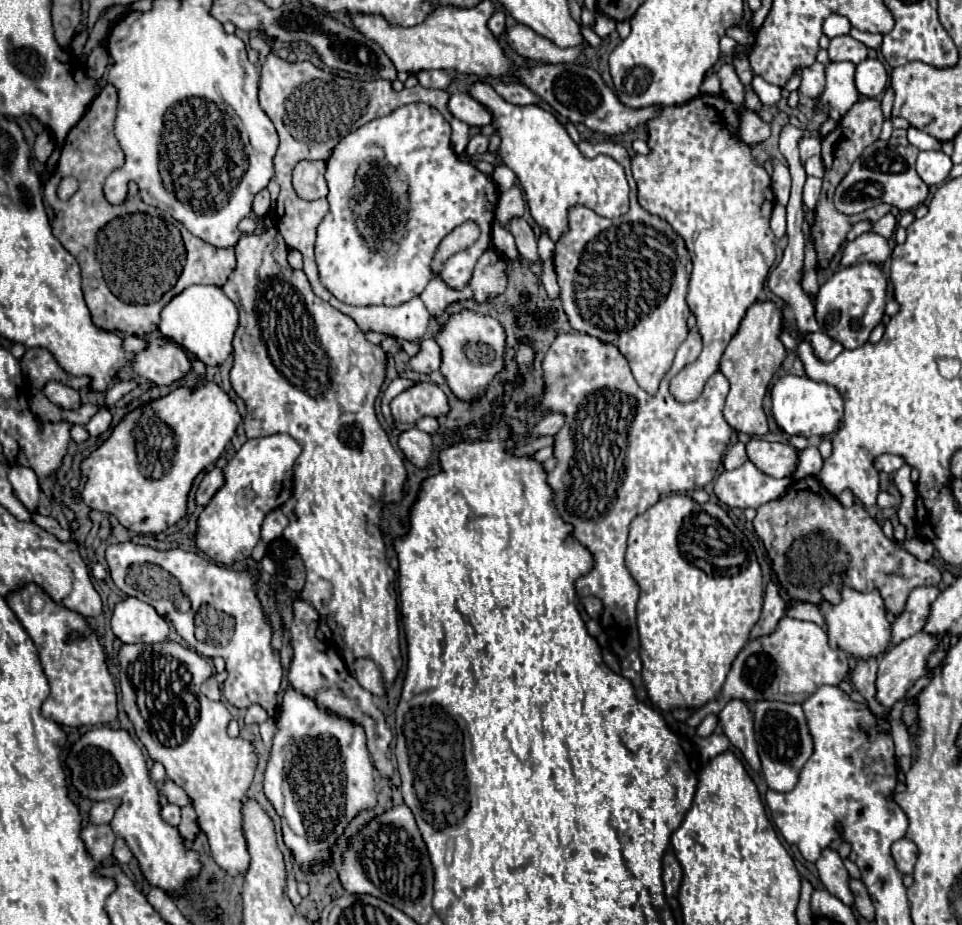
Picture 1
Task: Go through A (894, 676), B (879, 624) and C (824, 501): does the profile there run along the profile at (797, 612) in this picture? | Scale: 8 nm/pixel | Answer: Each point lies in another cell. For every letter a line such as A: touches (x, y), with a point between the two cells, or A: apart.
A: apart
B: touches (822, 614)
C: touches (803, 600)

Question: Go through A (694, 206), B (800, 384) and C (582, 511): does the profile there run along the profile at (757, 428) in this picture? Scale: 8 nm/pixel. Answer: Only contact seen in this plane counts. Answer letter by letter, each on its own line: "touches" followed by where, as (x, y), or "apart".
A: touches (735, 333)
B: touches (770, 386)
C: touches (724, 402)

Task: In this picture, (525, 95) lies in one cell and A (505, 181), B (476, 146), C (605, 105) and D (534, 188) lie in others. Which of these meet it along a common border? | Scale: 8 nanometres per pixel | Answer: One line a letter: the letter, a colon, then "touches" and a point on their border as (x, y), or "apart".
A: apart
B: apart
C: touches (530, 89)
D: touches (509, 101)

